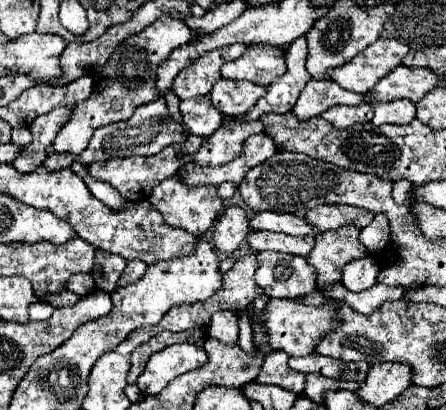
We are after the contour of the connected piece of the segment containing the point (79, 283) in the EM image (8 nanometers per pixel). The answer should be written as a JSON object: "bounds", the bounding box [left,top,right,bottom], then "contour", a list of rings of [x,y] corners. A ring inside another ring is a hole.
{"bounds":[66,273,96,297],"contour":[[[78,273],[67,281],[66,289],[82,297],[95,291],[96,285],[92,274]]]}

